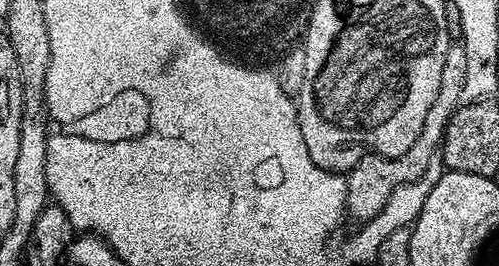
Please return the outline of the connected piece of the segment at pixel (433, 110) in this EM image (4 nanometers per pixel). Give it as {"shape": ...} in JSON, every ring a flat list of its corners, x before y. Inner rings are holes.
{"shape":[[452,43,448,47,448,55,444,55,444,72,440,75,440,92,436,100,428,110,424,119,424,131,420,131,420,139,404,151,399,157,381,157,370,153,360,163,356,163,353,169,349,170,346,180,346,204,345,212,351,213,356,222,365,223,380,216,385,211,390,197,398,187,413,181,420,181,428,167,428,161,433,155,439,152,442,136,450,122,450,116,463,104,462,92,464,91,464,75,468,75,468,59,461,43]]}

